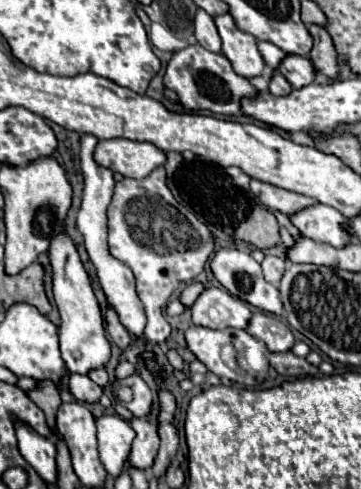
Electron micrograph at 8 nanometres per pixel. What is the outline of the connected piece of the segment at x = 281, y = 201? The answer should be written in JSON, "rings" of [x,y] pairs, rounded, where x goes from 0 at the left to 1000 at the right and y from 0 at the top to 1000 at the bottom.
{"rings":[[[693,368],[693,389],[742,421],[742,425],[765,425],[776,434],[787,434],[792,442],[848,425],[848,421],[864,421],[875,409],[870,405],[853,405],[842,397],[820,397],[820,393],[803,393],[803,389],[787,389],[787,384],[770,384],[770,380],[753,380],[753,376],[737,376],[737,372],[720,372],[720,368]]]}

